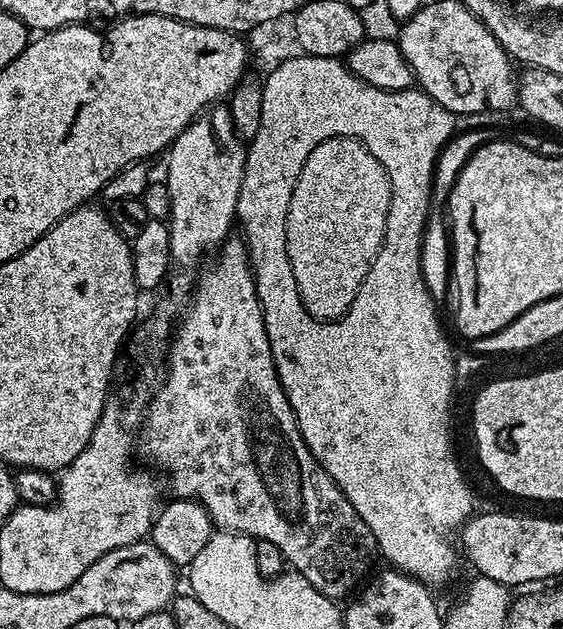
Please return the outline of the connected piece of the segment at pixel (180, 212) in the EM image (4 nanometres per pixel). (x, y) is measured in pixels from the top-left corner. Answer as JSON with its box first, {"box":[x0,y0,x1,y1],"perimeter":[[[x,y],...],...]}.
{"box":[165,104,247,267],"perimeter":[[[219,104],[187,125],[185,132],[181,132],[181,136],[177,136],[175,143],[166,151],[166,158],[165,185],[171,228],[171,261],[176,267],[191,266],[202,254],[210,255],[212,251],[222,246],[232,233],[231,225],[233,227],[236,225],[235,209],[241,192],[247,146],[233,128],[230,109],[226,105]]]}

